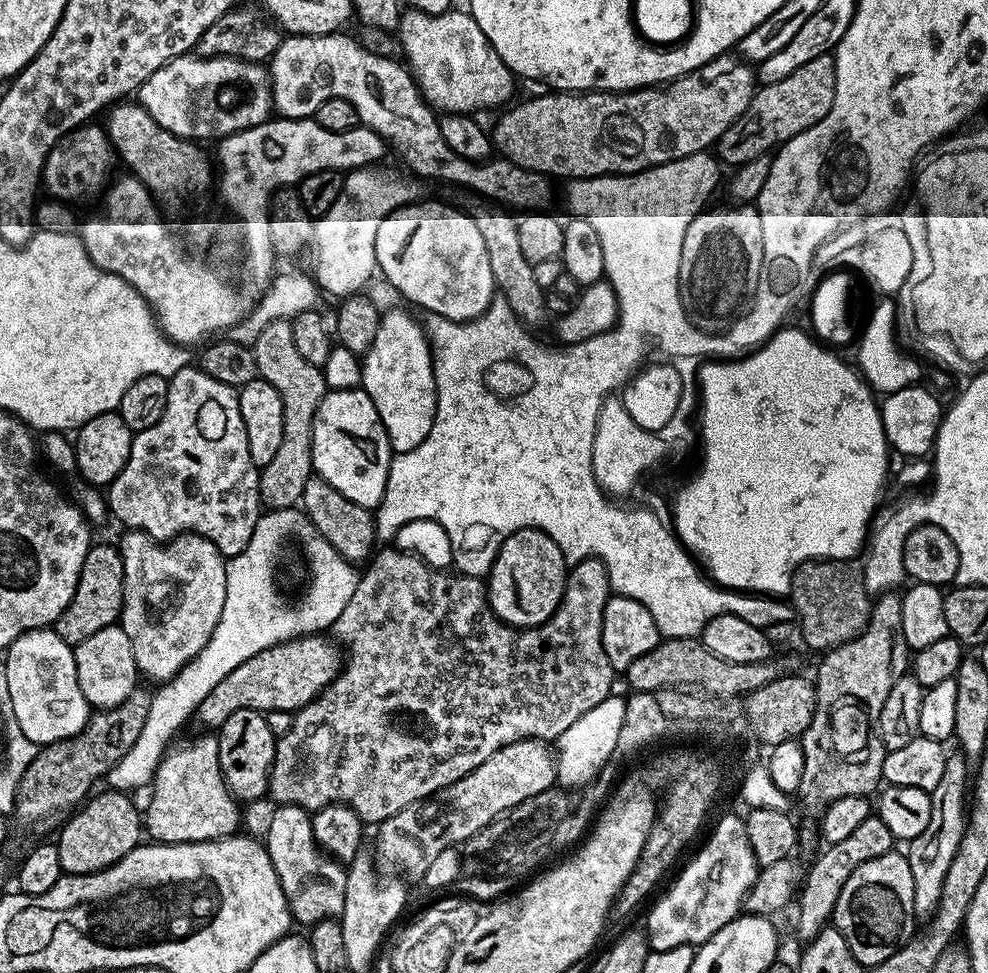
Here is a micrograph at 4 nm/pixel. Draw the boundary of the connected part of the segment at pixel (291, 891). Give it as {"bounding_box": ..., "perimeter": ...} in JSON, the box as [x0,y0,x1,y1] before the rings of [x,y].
{"bounding_box":[262,804,347,926],"perimeter":[[[281,804],[273,809],[262,843],[274,862],[278,882],[282,882],[282,894],[286,894],[293,921],[297,925],[311,926],[319,920],[339,917],[346,898],[347,867],[332,859],[314,838],[309,809],[299,808],[297,804]]]}

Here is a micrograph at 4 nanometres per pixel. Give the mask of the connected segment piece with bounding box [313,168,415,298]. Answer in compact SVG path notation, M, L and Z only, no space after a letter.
M374 168L353 169L344 179L338 201L313 225L313 245L316 248L316 278L319 284L335 298L357 295L376 267L376 238L378 226L390 213L410 204L414 199L413 190L404 182L382 174Z

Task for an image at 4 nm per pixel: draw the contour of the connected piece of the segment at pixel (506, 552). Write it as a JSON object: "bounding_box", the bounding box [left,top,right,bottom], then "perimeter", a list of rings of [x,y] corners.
{"bounding_box":[486,528,570,628],"perimeter":[[[523,528],[506,538],[486,577],[488,605],[503,624],[536,628],[545,624],[560,604],[570,566],[554,538],[537,528]]]}

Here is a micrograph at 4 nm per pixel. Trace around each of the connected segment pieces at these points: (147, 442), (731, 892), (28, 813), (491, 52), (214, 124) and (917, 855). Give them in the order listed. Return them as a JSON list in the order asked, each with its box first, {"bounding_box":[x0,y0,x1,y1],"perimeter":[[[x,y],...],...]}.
[{"bounding_box":[106,366,262,558],"perimeter":[[[199,366],[178,370],[168,381],[166,410],[150,430],[142,430],[132,437],[130,458],[126,466],[106,488],[109,513],[117,516],[128,530],[145,532],[150,538],[167,542],[185,532],[205,536],[225,556],[231,558],[246,550],[254,526],[262,515],[260,499],[260,469],[250,458],[246,446],[246,426],[242,422],[240,397],[237,389],[210,378]]]},{"bounding_box":[648,815,758,951],"perimeter":[[[738,815],[724,816],[700,853],[680,872],[680,877],[664,892],[664,897],[648,912],[648,947],[651,951],[674,950],[674,946],[705,944],[722,926],[741,915],[746,894],[754,886],[758,865]]]},{"bounding_box":[14,691,151,832],"perimeter":[[[134,691],[117,708],[93,711],[89,715],[87,726],[76,736],[43,745],[21,778],[14,820],[16,818],[22,827],[33,828],[36,832],[48,832],[52,827],[55,829],[73,809],[84,803],[89,793],[97,787],[95,784],[107,777],[122,754],[126,754],[130,746],[134,746],[138,734],[142,734],[146,714],[150,714],[151,701],[151,695],[147,691]]]},{"bounding_box":[398,10,517,114],"perimeter":[[[415,10],[405,11],[398,29],[399,51],[402,56],[404,52],[403,59],[420,95],[437,113],[476,114],[479,108],[499,109],[513,99],[512,91],[517,83],[514,74],[506,62],[502,62],[486,34],[482,34],[475,18],[467,11],[456,11],[449,10],[437,16]]]},{"bounding_box":[138,56,273,142],"perimeter":[[[176,56],[146,78],[138,90],[138,102],[170,134],[193,142],[215,141],[269,119],[273,111],[270,72],[263,63],[251,64],[233,56]]]},{"bounding_box":[906,755,970,922],"perimeter":[[[949,755],[946,770],[942,770],[942,779],[930,794],[930,823],[926,825],[926,830],[922,830],[922,834],[918,834],[918,838],[906,844],[910,874],[914,874],[914,914],[920,922],[927,922],[936,915],[936,907],[942,898],[942,882],[946,882],[946,870],[950,870],[958,842],[962,842],[964,837],[966,801],[970,796],[970,768],[968,772],[967,763],[969,761],[963,755]]]}]

